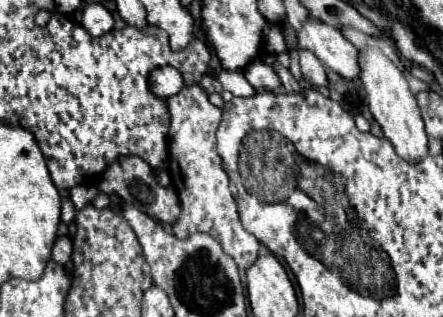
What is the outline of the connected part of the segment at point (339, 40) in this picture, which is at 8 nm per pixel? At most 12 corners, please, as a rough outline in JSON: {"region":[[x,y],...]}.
{"region":[[307,19],[297,47],[343,79],[359,79],[359,51],[339,29]]}

